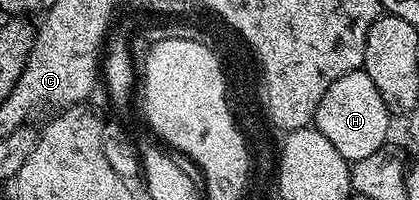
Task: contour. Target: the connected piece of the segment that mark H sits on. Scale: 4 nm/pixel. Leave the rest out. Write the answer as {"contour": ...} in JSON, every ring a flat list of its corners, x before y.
{"contour":[[358,71,343,75,343,79,335,79,335,83,327,87,327,95,319,99,315,127,335,143,335,151,339,151,345,161,352,163,367,159,367,155,375,155,375,151,390,140,389,120,391,114,383,103,383,95,379,95,375,83,371,83,364,71]]}

